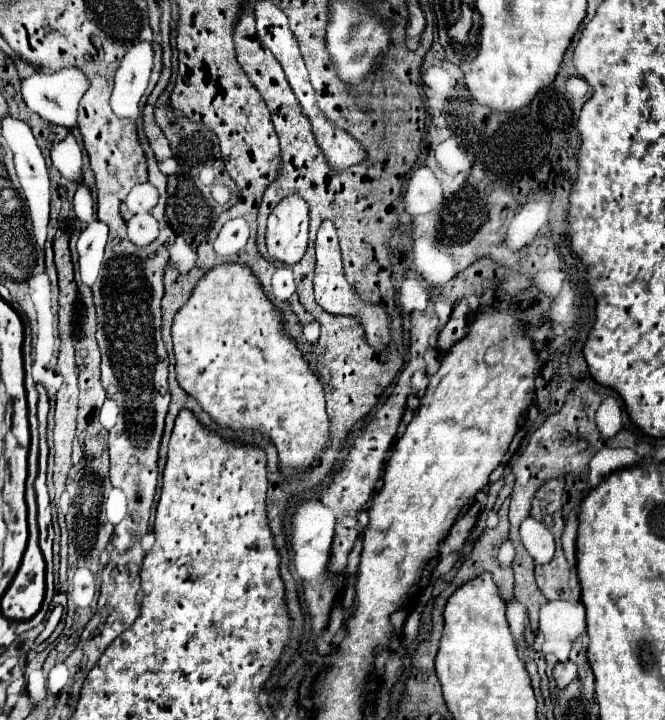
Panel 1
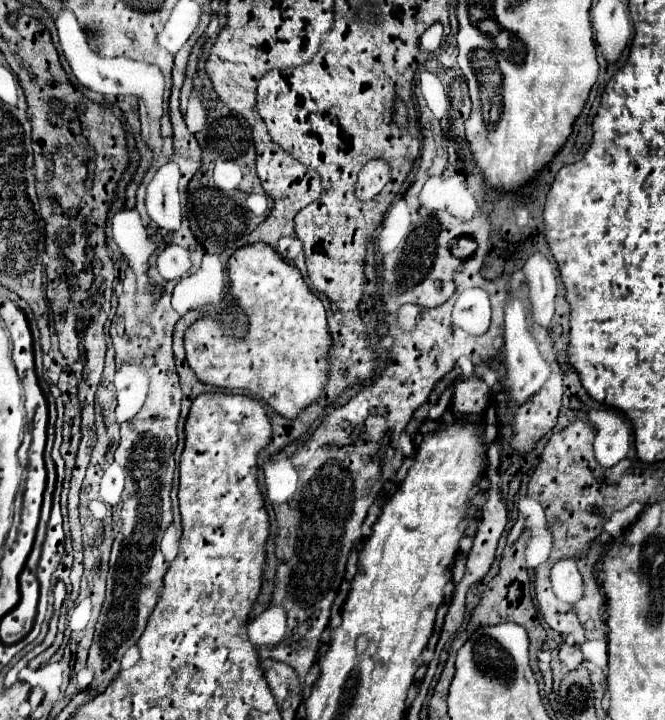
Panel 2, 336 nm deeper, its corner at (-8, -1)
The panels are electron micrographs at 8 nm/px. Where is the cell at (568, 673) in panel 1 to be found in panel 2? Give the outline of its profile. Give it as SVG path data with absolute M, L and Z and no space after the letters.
M563 644L559 648L559 660L563 662L563 666L567 670L575 670L581 662L583 662L583 654L577 646L569 646L569 644Z

